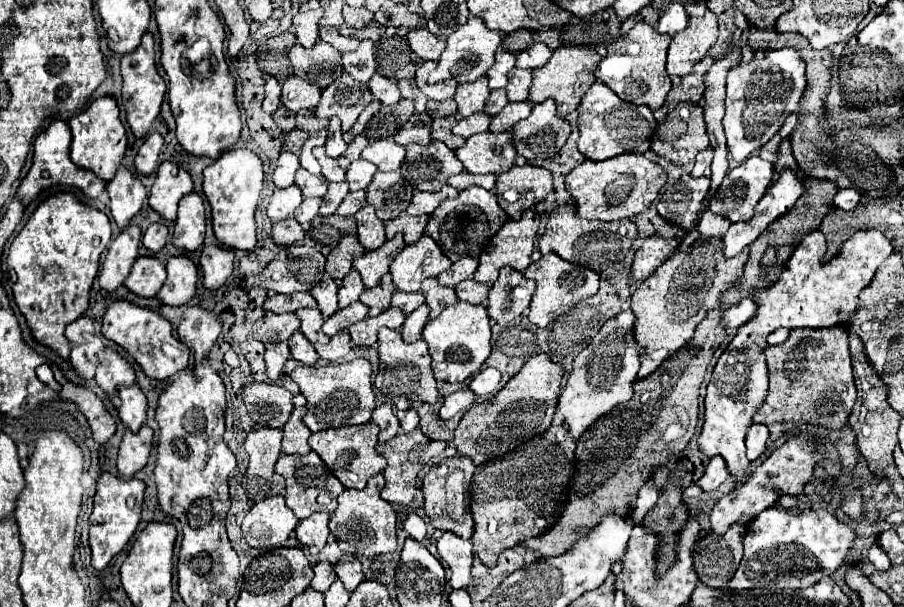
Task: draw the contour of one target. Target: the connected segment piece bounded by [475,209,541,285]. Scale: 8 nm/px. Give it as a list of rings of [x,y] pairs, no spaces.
[[[531,209],[525,211],[525,213],[521,215],[521,219],[517,219],[517,221],[509,219],[509,221],[497,231],[497,235],[491,239],[489,247],[481,253],[481,257],[479,257],[479,267],[477,267],[477,271],[475,271],[475,281],[493,285],[493,283],[497,281],[497,277],[499,277],[499,269],[505,267],[505,265],[509,265],[509,267],[513,267],[513,269],[517,269],[517,271],[525,271],[525,269],[529,267],[529,263],[531,263],[531,253],[533,253],[533,245],[535,245],[539,221],[541,221],[539,213],[537,213],[537,211],[531,211]]]

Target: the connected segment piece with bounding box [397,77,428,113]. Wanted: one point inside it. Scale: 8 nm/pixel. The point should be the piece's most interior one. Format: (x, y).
(408, 89)

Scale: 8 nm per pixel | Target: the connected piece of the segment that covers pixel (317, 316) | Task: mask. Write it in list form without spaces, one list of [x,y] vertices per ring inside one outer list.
[[[317,307],[313,309],[299,309],[295,313],[301,321],[301,331],[303,335],[311,341],[311,343],[327,343],[329,337],[321,331],[321,325],[323,325],[323,315]]]

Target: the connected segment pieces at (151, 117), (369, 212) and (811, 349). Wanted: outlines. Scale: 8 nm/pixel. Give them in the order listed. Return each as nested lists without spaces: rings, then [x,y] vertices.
[[[147,31],[141,39],[141,45],[129,53],[121,57],[121,75],[123,75],[123,107],[127,113],[127,123],[131,127],[131,131],[135,133],[135,137],[143,137],[149,133],[151,123],[155,121],[155,117],[161,111],[161,103],[165,97],[165,81],[163,77],[157,73],[157,63],[155,63],[155,41],[153,35]]]
[[[365,205],[357,211],[357,239],[365,249],[377,249],[385,243],[383,221],[375,215],[371,205]]]
[[[843,325],[827,329],[793,329],[783,345],[767,347],[765,357],[769,367],[769,395],[757,409],[753,421],[769,427],[769,443],[801,423],[819,423],[833,429],[843,427],[857,399],[847,329]]]

